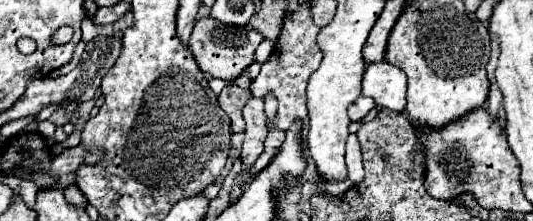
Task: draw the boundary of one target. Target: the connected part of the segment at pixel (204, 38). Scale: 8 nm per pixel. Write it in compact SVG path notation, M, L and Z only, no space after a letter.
M209 16L209 18L197 20L193 34L189 38L189 50L193 52L201 72L205 72L213 78L221 78L225 82L233 82L255 60L255 50L261 42L263 42L263 34L257 32L255 28L221 24Z

